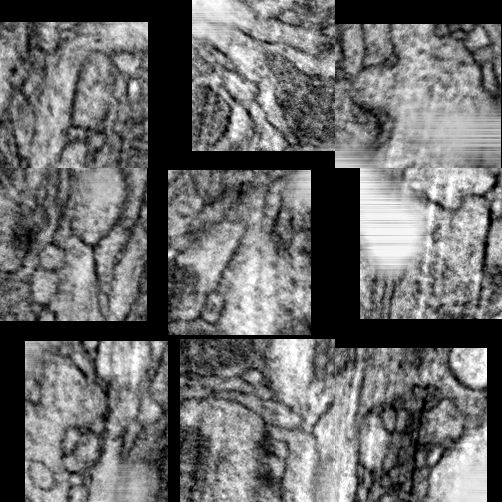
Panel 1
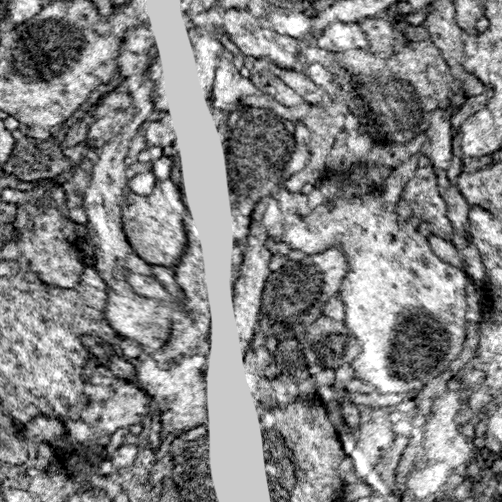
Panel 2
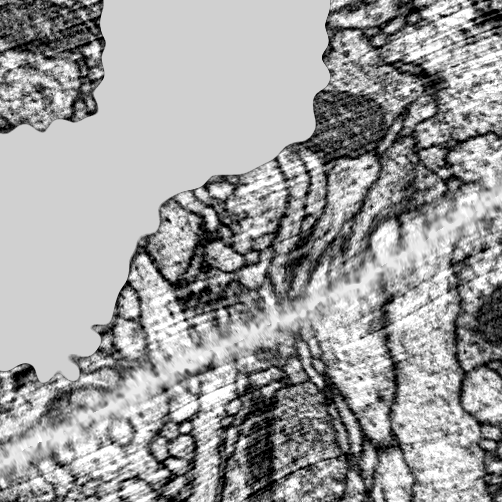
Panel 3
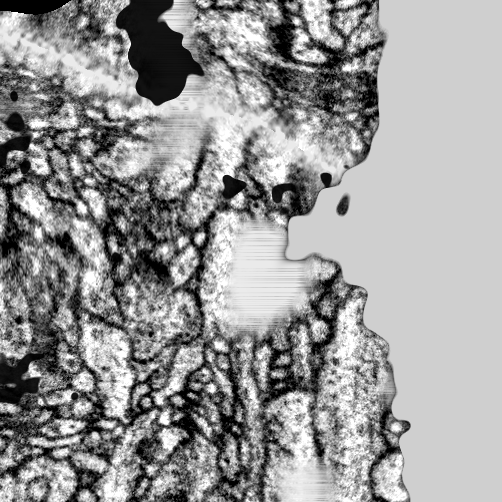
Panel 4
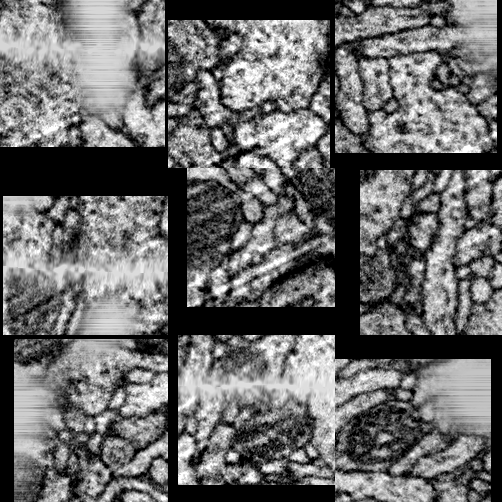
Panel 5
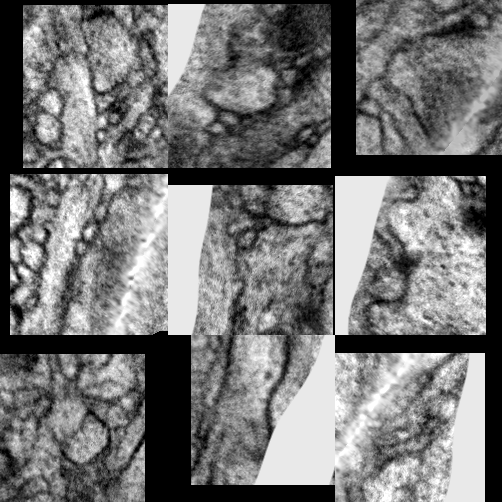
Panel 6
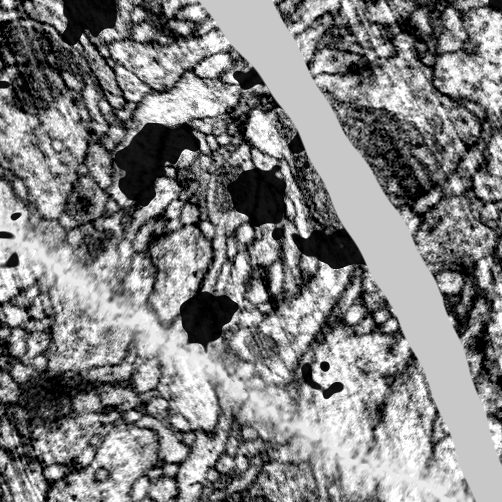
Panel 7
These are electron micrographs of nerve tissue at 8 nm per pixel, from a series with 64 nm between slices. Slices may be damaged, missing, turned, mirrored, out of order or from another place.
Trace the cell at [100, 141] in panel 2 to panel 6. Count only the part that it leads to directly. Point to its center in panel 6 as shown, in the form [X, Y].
[15, 447]

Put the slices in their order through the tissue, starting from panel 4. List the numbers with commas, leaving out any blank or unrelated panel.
4, 6, 3, 7, 1, 5, 2

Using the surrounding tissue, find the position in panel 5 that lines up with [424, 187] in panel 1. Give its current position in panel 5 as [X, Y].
[256, 141]

